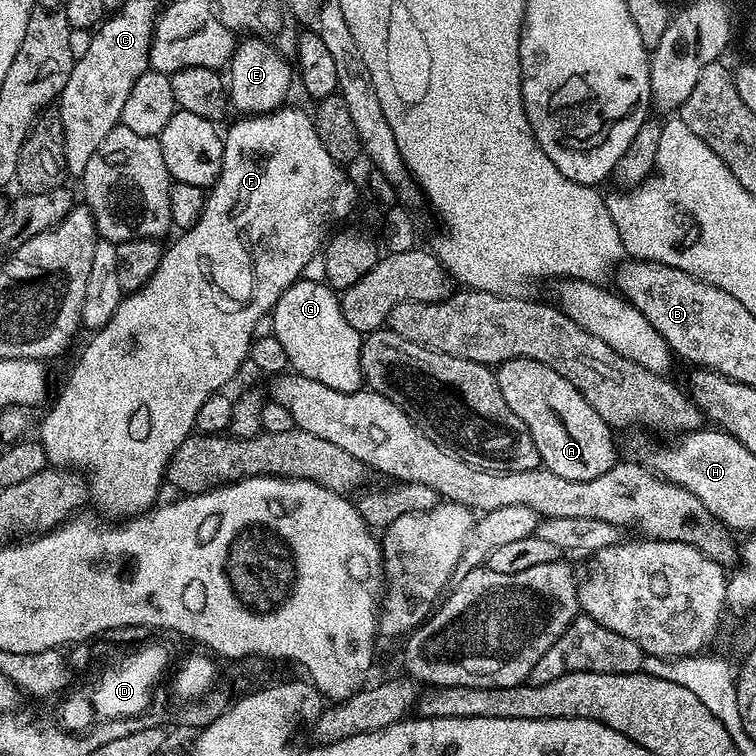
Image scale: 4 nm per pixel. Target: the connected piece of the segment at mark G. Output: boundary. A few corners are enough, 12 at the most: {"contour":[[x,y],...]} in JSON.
{"contour":[[327,283],[272,307],[293,373],[358,392],[362,333]]}

